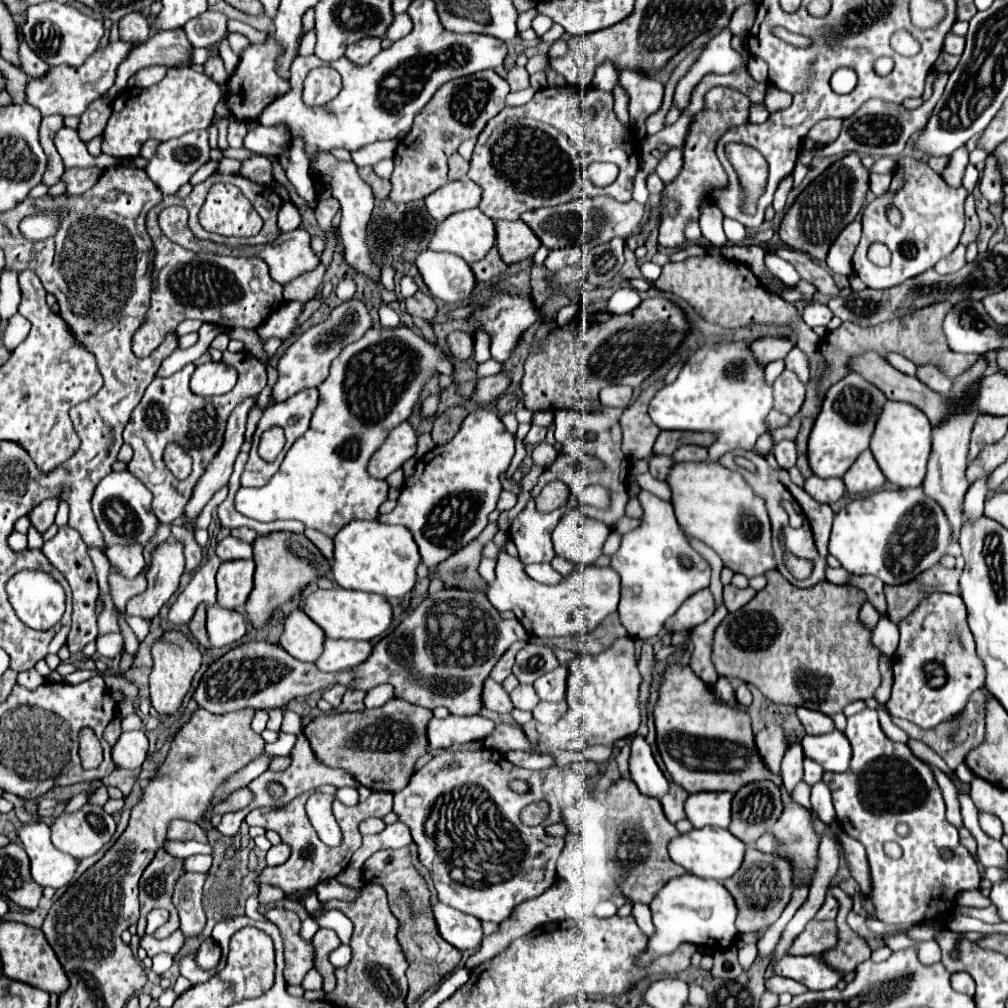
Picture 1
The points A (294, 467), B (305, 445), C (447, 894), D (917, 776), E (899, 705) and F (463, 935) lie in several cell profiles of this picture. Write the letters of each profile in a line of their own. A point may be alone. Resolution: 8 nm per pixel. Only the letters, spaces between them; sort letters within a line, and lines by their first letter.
A B
C
D
E
F

